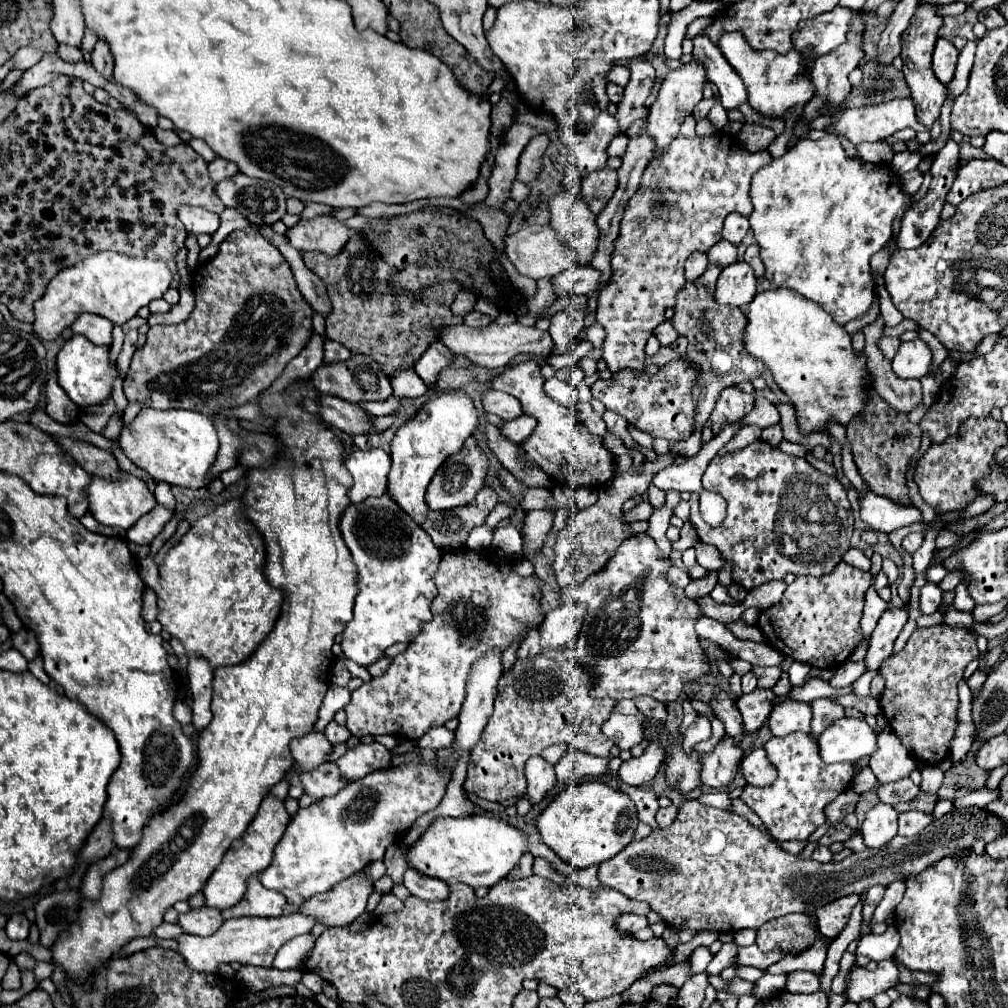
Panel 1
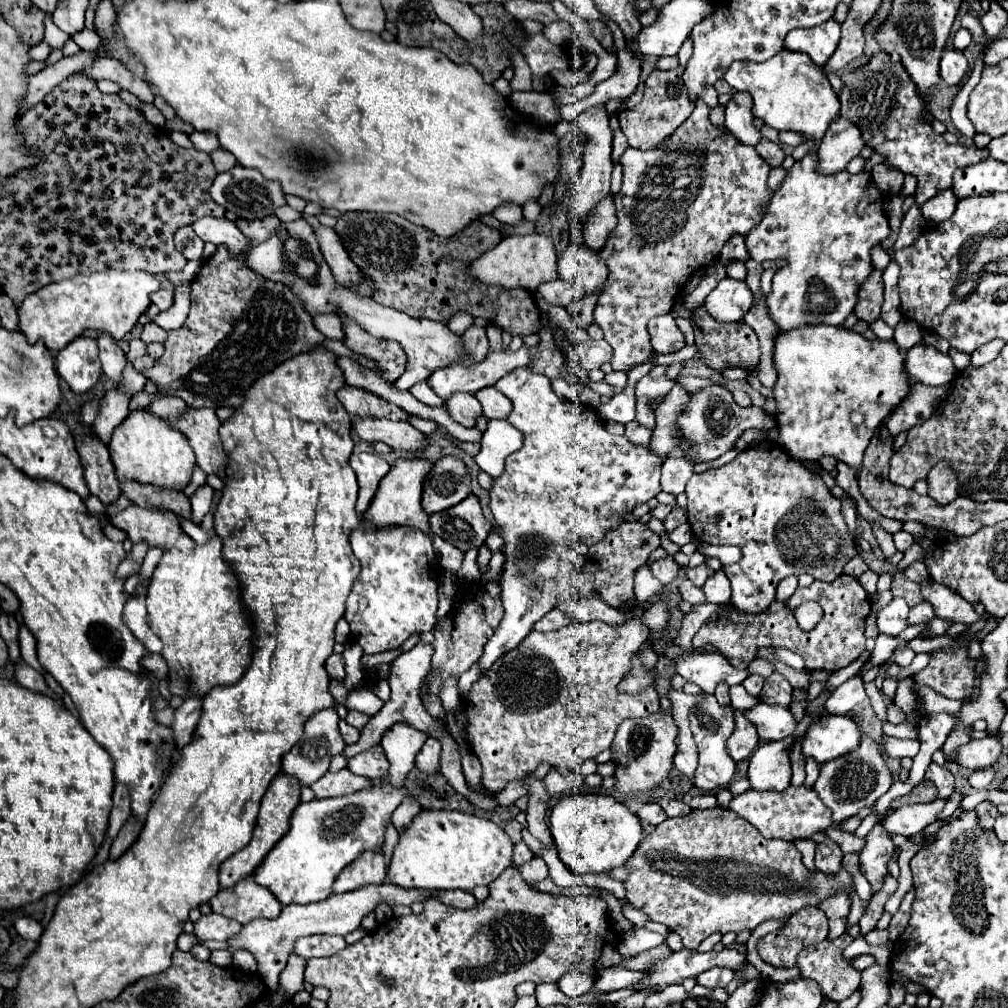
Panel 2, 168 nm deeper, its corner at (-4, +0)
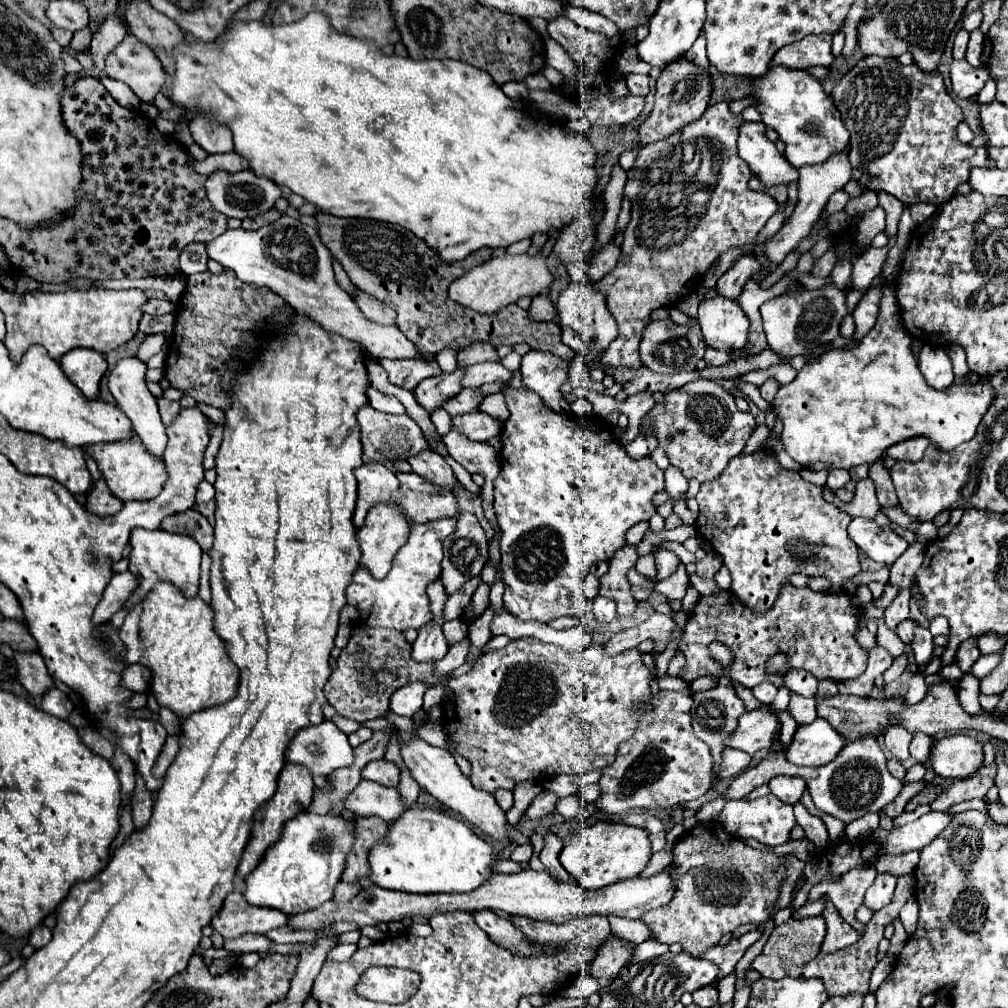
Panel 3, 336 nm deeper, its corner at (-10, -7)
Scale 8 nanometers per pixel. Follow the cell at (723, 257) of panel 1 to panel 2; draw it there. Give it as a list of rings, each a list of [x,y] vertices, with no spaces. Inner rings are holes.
[[[733,261],[733,265],[727,265],[727,277],[737,279],[737,281],[745,281],[745,277],[747,277],[745,263],[741,263],[741,261]]]

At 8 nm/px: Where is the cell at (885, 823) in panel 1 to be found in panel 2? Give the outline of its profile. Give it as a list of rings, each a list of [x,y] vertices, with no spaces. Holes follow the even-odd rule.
[[[877,823],[873,831],[867,835],[867,845],[859,853],[859,869],[871,885],[871,893],[877,893],[883,887],[887,871],[887,861],[893,853],[895,845],[887,835],[883,823]]]

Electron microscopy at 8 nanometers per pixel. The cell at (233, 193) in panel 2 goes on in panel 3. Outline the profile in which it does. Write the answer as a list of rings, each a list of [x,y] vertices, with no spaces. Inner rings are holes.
[[[243,170],[243,172],[235,172],[235,174],[229,174],[229,172],[215,172],[207,178],[205,182],[205,188],[207,188],[207,196],[209,196],[209,202],[213,204],[213,208],[221,214],[225,214],[227,218],[255,218],[255,216],[261,216],[265,214],[267,210],[271,210],[275,206],[275,202],[281,198],[281,188],[267,180],[267,178],[257,178],[253,172],[249,170]]]

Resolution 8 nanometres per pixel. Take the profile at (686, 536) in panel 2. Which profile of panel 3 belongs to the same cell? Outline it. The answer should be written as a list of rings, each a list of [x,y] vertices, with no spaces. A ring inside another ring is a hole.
[[[653,552],[647,554],[647,556],[641,556],[641,558],[637,560],[635,568],[637,568],[637,572],[641,572],[643,576],[649,576],[649,578],[653,578],[653,580],[656,581],[656,565],[655,560],[653,560]]]

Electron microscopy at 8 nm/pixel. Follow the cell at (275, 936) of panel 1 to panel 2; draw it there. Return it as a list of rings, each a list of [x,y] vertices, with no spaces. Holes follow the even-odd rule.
[[[381,883],[381,885],[367,885],[361,887],[357,891],[349,891],[349,893],[341,893],[341,895],[331,895],[323,901],[317,903],[307,903],[307,905],[287,905],[281,909],[281,915],[277,919],[255,919],[249,925],[245,925],[241,929],[241,933],[237,933],[237,937],[229,939],[231,949],[247,949],[255,955],[257,965],[259,965],[259,975],[263,977],[265,985],[275,991],[277,989],[277,979],[279,973],[285,969],[287,965],[287,957],[293,951],[293,945],[299,937],[305,935],[347,935],[351,931],[355,931],[363,917],[371,911],[377,909],[379,903],[387,903],[389,907],[395,905],[411,905],[417,901],[425,901],[429,897],[433,897],[433,891],[425,891],[425,889],[401,889],[393,883]]]

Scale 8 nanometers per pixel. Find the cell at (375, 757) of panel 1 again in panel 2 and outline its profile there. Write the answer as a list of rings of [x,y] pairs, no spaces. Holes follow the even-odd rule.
[[[377,745],[365,753],[359,753],[357,757],[351,757],[347,767],[351,769],[351,773],[355,775],[363,775],[363,777],[369,777],[369,779],[381,779],[387,775],[389,771],[389,761],[383,753],[383,747]]]

